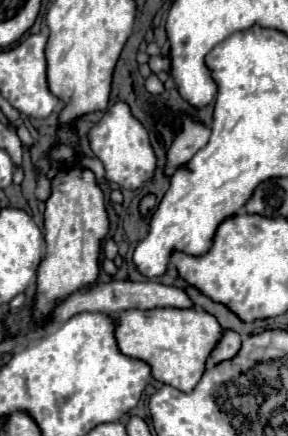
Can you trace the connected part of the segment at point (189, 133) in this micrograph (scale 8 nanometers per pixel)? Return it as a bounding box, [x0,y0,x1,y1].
[167,121,209,175]

